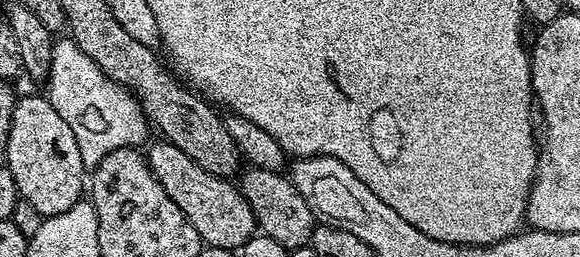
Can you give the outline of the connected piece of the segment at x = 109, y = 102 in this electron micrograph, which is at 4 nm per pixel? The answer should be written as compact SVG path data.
M64 37L53 42L51 71L45 80L48 101L61 113L62 119L77 137L83 166L95 168L109 153L122 147L135 147L147 135L149 122L138 99L120 83L114 83L85 53L81 53L75 40Z

